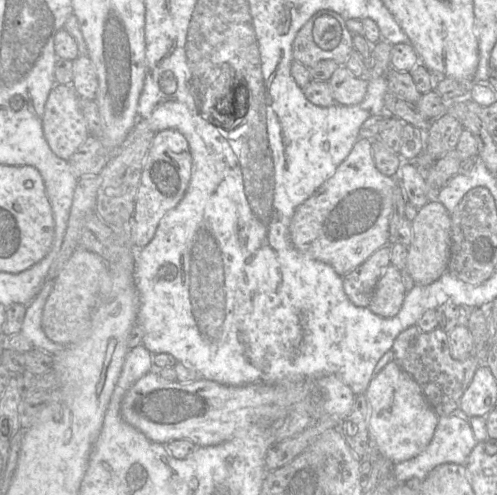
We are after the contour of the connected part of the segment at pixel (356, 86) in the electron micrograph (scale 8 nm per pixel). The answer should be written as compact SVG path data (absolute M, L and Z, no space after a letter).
M345 65L335 70L328 83L335 102L346 106L361 103L368 86L367 80L355 77Z

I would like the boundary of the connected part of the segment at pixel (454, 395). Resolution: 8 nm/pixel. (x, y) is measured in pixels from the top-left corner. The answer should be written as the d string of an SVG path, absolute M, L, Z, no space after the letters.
M416 325L402 331L392 346L393 360L421 387L427 401L439 417L458 413L460 399L480 366L480 362L470 355L459 361L450 354L447 332L435 328L430 332L421 331Z

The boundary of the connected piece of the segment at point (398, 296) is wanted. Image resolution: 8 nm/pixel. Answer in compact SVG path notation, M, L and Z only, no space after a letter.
M390 264L380 277L368 308L380 317L392 318L400 311L406 294L401 271Z

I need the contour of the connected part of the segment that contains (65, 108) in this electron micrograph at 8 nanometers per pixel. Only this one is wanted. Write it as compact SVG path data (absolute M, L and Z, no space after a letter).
M56 83L43 115L43 133L51 150L68 160L90 135L79 109L79 96L71 85Z

